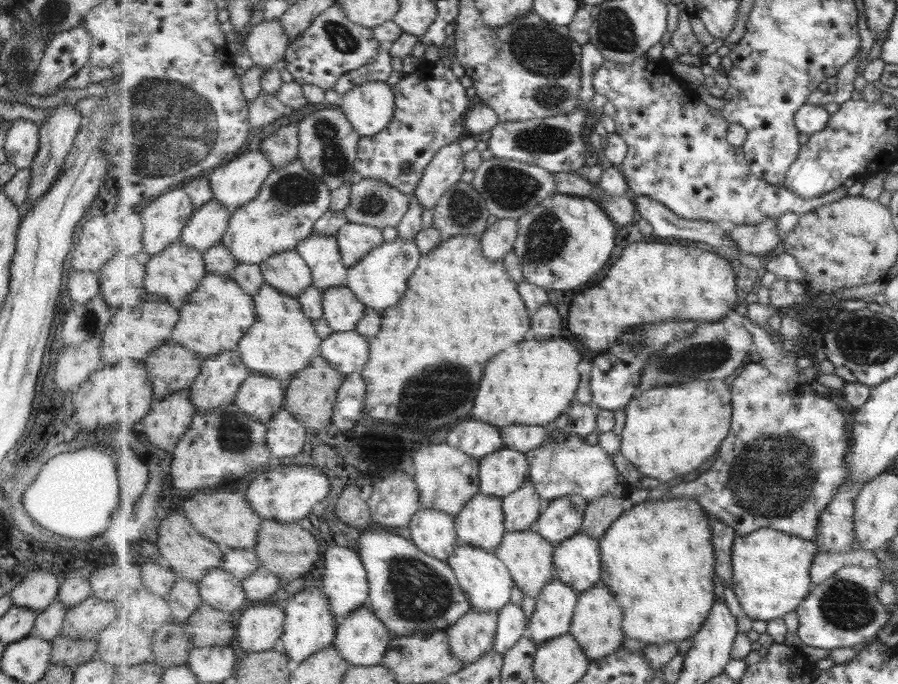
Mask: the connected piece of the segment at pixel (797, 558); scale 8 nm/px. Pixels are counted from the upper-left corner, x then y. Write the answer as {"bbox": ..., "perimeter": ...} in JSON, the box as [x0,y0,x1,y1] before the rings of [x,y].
{"bbox":[732,528,817,621],"perimeter":[[[761,528],[751,534],[737,535],[732,546],[732,588],[743,614],[753,621],[771,621],[797,611],[813,586],[811,567],[817,552],[815,541],[776,528]]]}

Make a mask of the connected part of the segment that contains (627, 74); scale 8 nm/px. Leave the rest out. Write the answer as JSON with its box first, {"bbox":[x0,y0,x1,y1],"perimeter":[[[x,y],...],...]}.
{"bbox":[594,53,847,231],"perimeter":[[[645,53],[632,63],[606,60],[595,73],[594,87],[597,94],[605,95],[616,107],[615,132],[628,144],[626,160],[620,165],[631,196],[646,196],[668,206],[677,216],[687,220],[703,220],[715,223],[726,231],[736,224],[761,224],[766,218],[777,218],[787,212],[797,215],[819,208],[819,205],[841,200],[847,195],[843,186],[825,196],[803,198],[782,184],[771,185],[755,176],[742,147],[732,145],[727,138],[730,123],[721,109],[712,109],[699,99],[694,90],[689,90],[673,75],[671,67],[662,58],[651,59]]]}

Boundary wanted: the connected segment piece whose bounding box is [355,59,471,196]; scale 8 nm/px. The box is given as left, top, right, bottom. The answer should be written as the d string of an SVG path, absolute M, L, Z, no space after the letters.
M441 59L433 64L425 63L419 70L404 74L393 86L396 109L390 126L378 135L360 138L355 170L361 178L386 182L410 196L417 190L419 181L438 152L447 145L460 142L461 136L465 134L465 114L468 113L471 100L467 98L465 86L458 86L457 78L451 76L448 63Z

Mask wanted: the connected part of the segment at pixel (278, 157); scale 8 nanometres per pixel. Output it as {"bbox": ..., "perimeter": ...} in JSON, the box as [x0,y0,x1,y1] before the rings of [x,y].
{"bbox":[261,118,299,168],"perimeter":[[[293,118],[293,121],[284,127],[277,129],[265,138],[261,144],[263,152],[269,158],[273,168],[287,166],[299,157],[299,119]]]}

